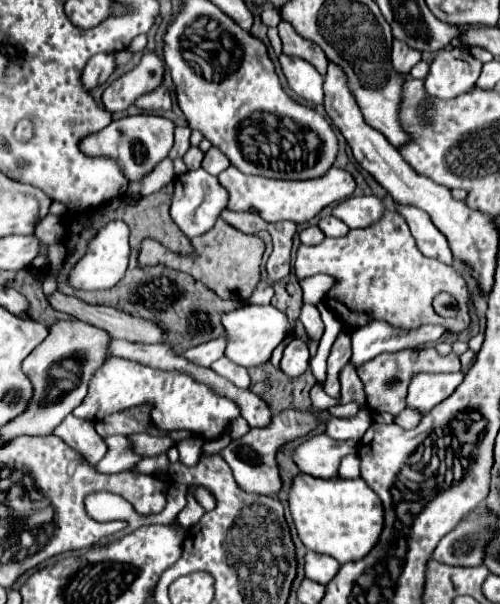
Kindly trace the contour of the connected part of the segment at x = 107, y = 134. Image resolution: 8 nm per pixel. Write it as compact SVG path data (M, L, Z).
M131 115L121 117L117 121L111 121L105 129L101 129L97 135L89 135L85 143L81 143L81 149L87 151L87 155L109 155L117 159L121 165L125 177L129 181L137 181L143 175L147 175L161 159L167 157L171 145L173 145L173 121L161 115Z

